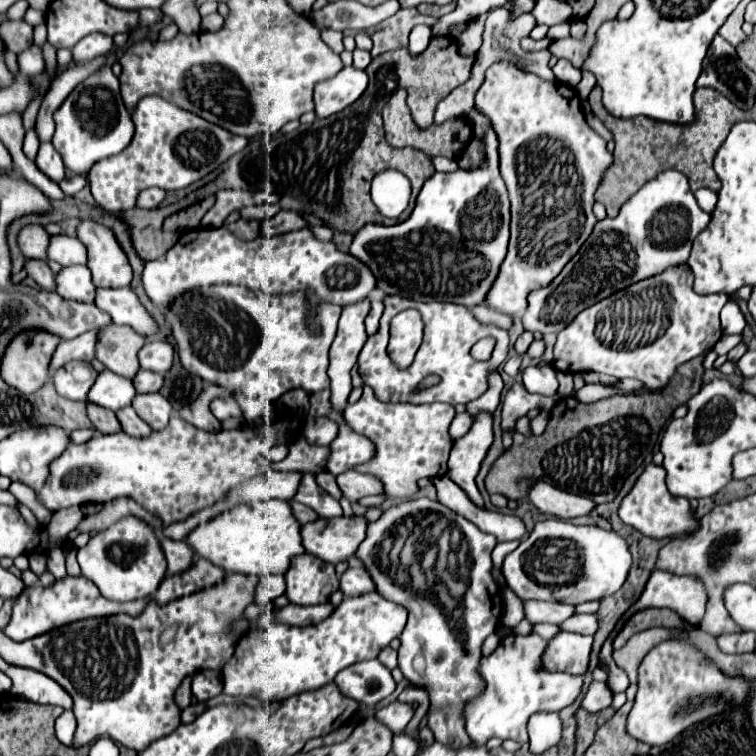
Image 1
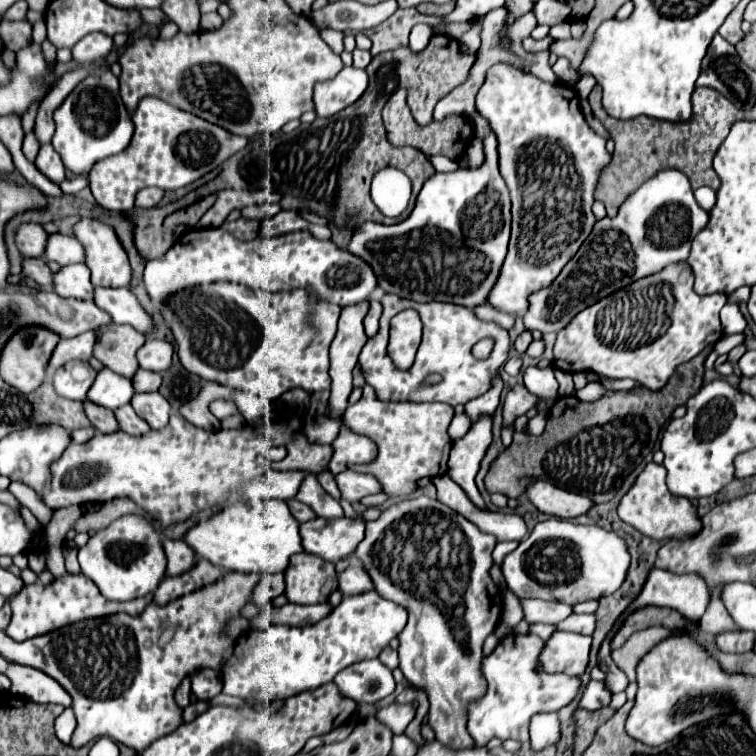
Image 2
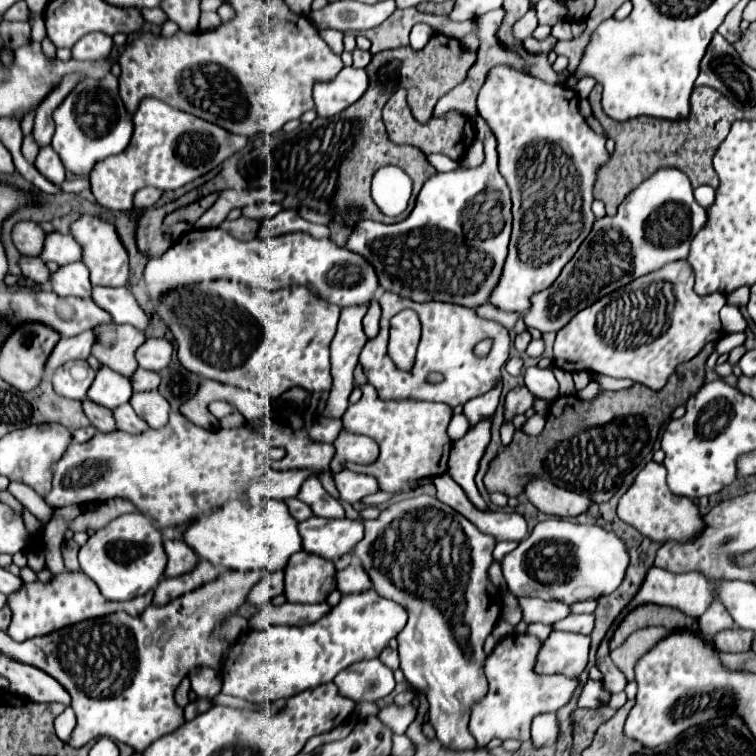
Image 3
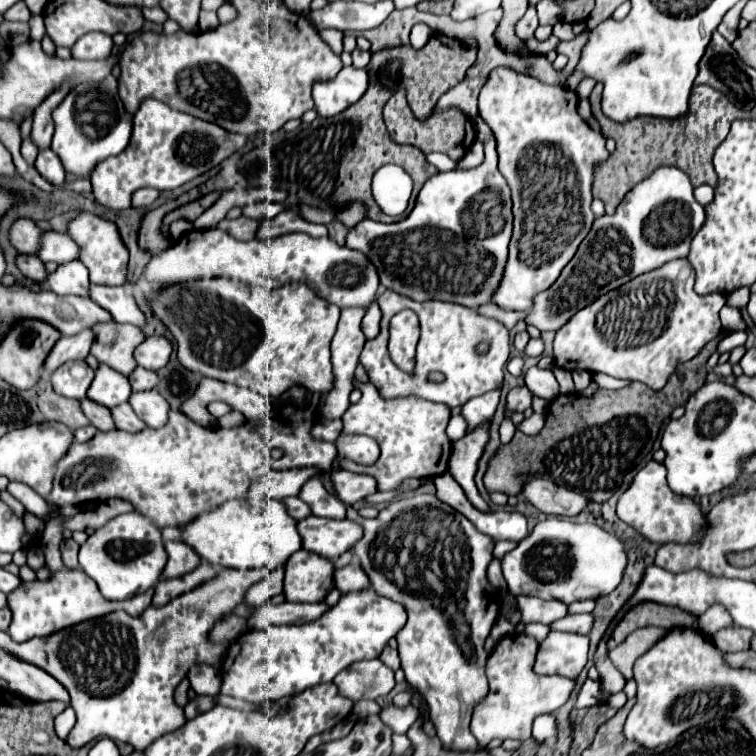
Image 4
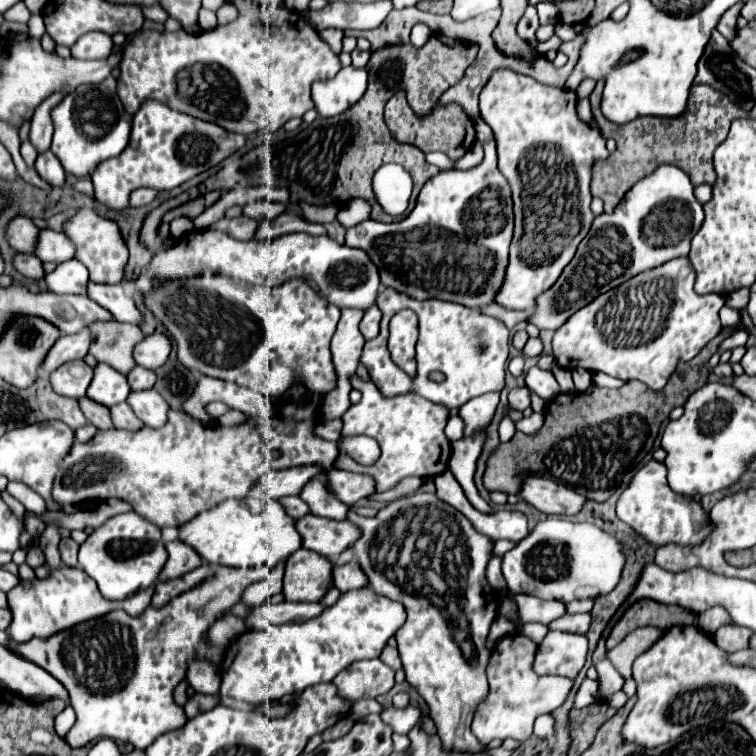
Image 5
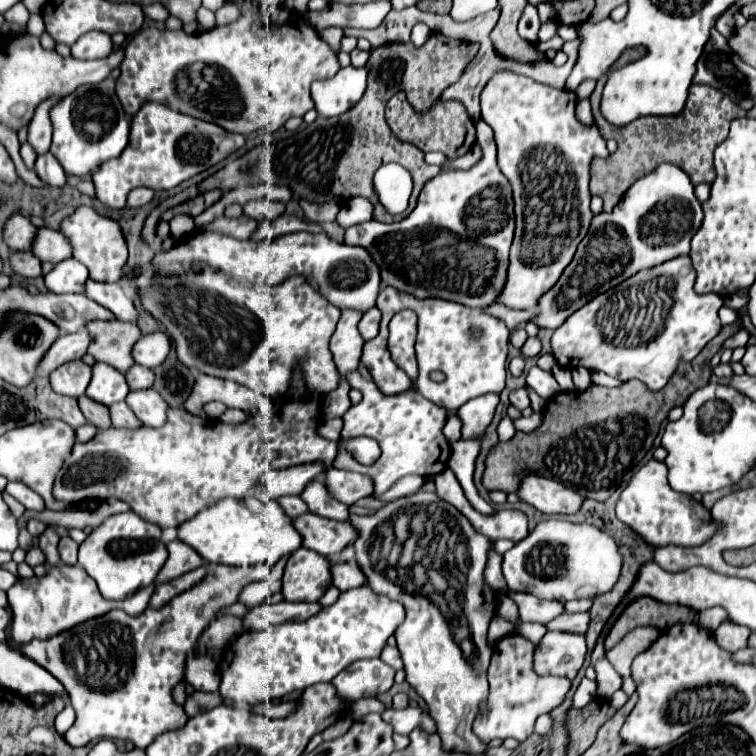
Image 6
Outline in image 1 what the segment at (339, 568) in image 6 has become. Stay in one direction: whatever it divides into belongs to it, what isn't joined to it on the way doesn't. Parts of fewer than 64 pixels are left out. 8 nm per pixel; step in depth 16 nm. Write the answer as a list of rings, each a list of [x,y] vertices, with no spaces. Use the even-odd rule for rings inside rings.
[[[354,564],[340,576],[340,590],[344,596],[360,596],[376,590],[376,586],[366,568],[362,564]]]

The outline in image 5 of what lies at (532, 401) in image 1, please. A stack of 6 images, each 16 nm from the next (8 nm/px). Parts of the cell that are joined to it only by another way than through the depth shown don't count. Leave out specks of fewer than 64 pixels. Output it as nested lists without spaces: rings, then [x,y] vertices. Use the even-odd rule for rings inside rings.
[[[524,386],[524,388],[514,388],[514,390],[510,392],[508,400],[510,400],[510,406],[512,406],[512,408],[516,408],[516,410],[522,412],[524,408],[530,406],[530,392],[528,392],[526,386]]]

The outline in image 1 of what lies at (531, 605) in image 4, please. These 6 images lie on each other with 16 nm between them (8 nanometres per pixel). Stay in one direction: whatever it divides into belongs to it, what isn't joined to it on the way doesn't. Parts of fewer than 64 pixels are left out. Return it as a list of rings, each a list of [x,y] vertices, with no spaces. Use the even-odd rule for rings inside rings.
[[[524,600],[524,618],[530,624],[538,622],[550,622],[550,624],[560,624],[568,616],[574,614],[574,606],[560,604],[560,602],[542,602],[542,600]]]

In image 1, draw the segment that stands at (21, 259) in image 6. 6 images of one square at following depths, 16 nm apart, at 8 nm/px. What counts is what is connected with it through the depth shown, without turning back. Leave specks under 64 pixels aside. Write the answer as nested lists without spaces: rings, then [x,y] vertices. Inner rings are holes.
[[[26,260],[24,262],[24,270],[30,278],[34,278],[34,282],[44,288],[44,290],[54,290],[54,274],[48,268],[48,264],[44,260]]]

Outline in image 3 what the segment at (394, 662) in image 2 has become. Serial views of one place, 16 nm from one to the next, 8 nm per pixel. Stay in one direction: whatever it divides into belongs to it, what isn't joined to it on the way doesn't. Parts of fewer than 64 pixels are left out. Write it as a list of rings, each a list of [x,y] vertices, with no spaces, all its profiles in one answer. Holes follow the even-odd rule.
[[[386,646],[384,650],[382,650],[382,654],[380,654],[380,660],[388,666],[388,668],[392,668],[392,670],[396,670],[398,666],[400,666],[400,660],[398,660],[398,652],[394,650],[394,648],[390,648],[390,646]]]

